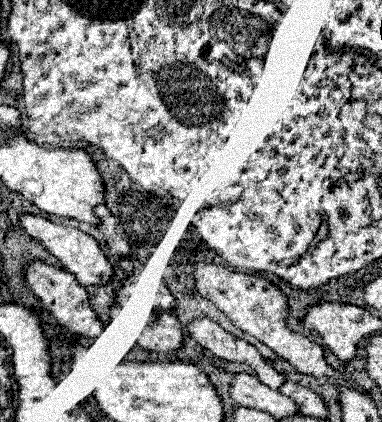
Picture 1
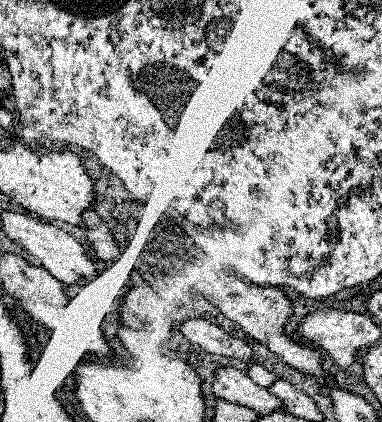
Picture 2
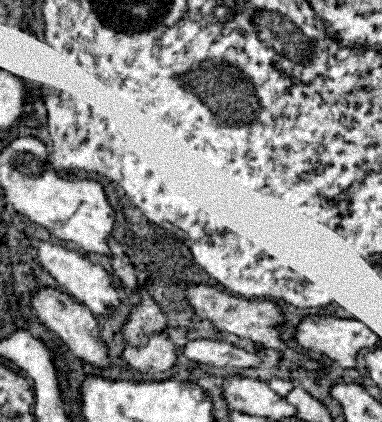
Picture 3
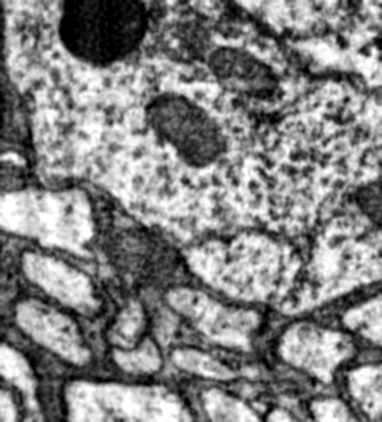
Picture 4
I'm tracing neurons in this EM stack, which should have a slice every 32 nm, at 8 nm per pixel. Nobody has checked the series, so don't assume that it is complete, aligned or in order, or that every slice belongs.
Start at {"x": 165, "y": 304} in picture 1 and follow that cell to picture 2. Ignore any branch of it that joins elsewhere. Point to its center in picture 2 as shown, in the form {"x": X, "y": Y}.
{"x": 142, "y": 303}

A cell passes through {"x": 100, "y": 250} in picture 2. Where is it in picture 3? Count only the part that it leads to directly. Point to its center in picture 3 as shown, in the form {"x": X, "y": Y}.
{"x": 121, "y": 263}

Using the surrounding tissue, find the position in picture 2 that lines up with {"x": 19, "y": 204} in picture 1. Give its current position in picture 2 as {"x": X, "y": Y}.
{"x": 9, "y": 206}

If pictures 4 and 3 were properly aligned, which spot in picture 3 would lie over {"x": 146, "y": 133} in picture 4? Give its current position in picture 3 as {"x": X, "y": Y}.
{"x": 177, "y": 97}

